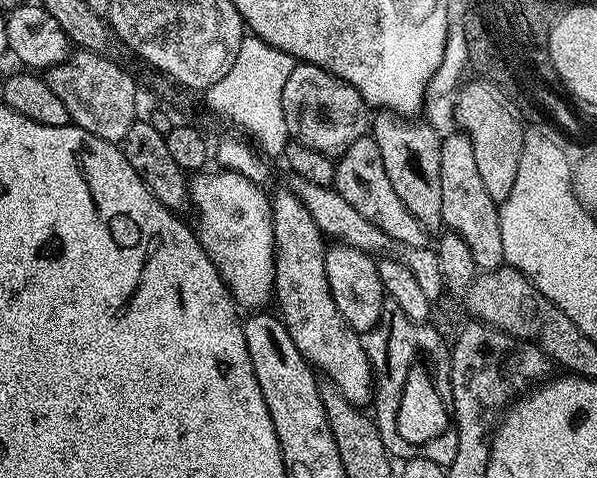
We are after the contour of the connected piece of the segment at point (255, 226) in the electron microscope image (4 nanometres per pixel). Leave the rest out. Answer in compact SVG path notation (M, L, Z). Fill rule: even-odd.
M216 168L213 174L208 173L209 172L197 173L190 182L190 202L193 207L196 205L196 222L194 221L194 229L200 239L202 248L208 253L210 260L218 268L222 280L228 285L228 291L232 293L233 299L235 299L241 307L249 306L247 308L249 311L259 311L261 308L267 307L264 306L267 302L271 303L273 301L274 287L276 284L276 245L274 244L274 232L272 231L272 199L267 193L264 195L263 189L265 187L263 185L251 182L246 176L236 171Z

